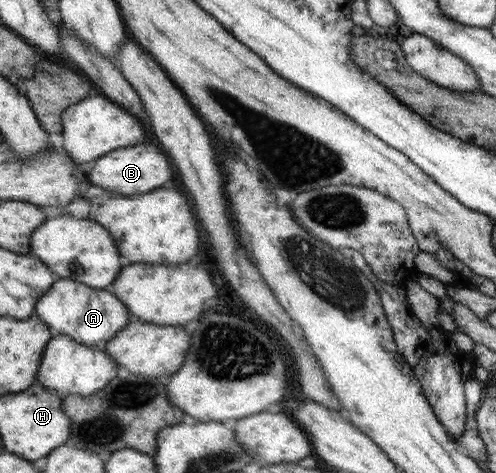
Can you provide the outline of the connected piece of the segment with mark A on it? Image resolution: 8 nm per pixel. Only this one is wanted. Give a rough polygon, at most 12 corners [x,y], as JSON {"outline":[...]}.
{"outline":[[58,278],[36,315],[104,348],[132,320],[114,293]]}

